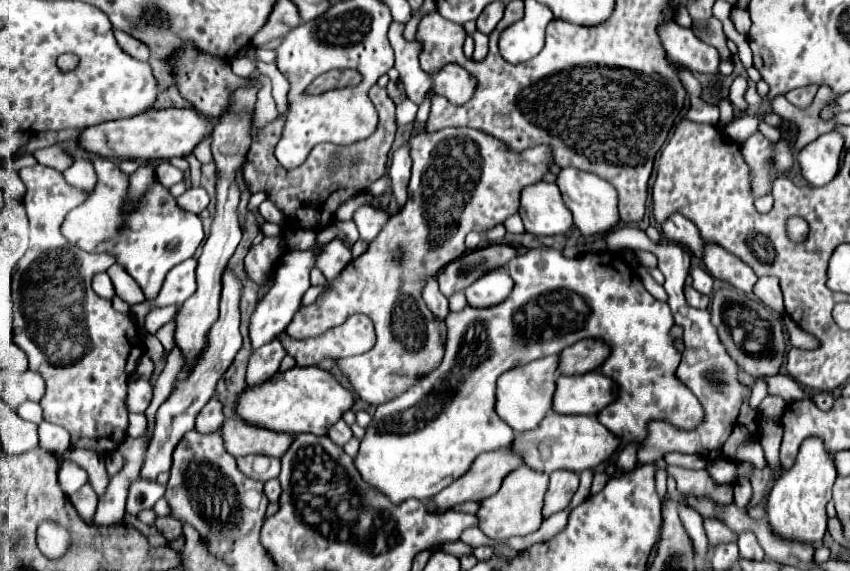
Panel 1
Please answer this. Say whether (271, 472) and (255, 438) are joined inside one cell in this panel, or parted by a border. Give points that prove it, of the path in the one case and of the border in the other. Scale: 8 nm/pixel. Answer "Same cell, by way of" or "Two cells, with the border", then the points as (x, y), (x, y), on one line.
Two cells, with the border (236, 460), (247, 455), (258, 454), (266, 455), (269, 457), (282, 458)

